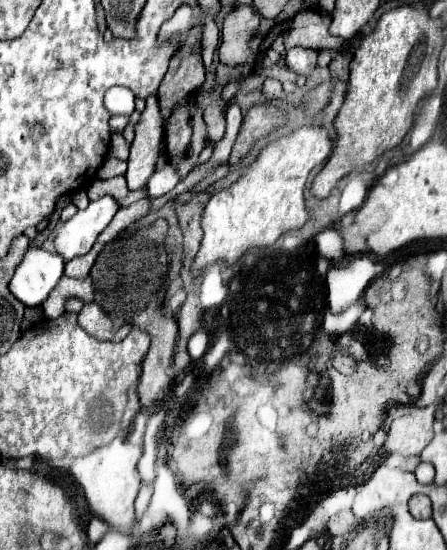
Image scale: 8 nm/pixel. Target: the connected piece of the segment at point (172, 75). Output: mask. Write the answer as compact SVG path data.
M190 45L182 47L172 59L166 77L158 89L158 103L162 109L172 109L192 97L204 83L204 65L190 53Z

